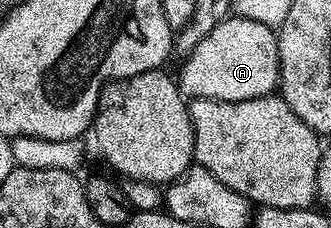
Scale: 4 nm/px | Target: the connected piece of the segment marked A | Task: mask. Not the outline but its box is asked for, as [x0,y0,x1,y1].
[179,16,281,102]

